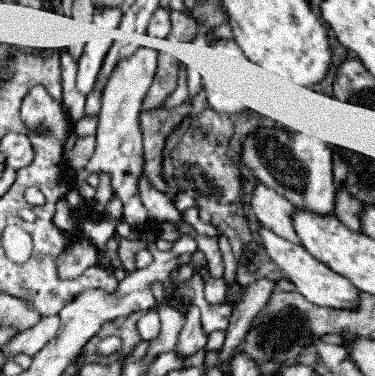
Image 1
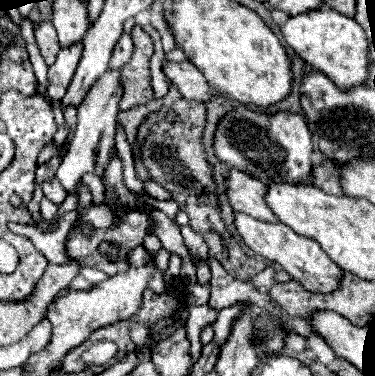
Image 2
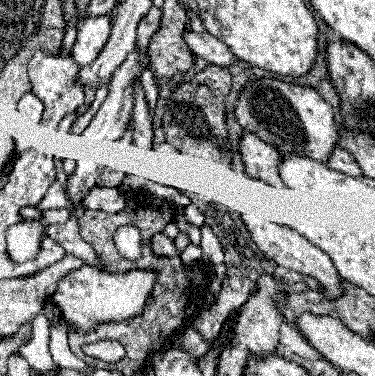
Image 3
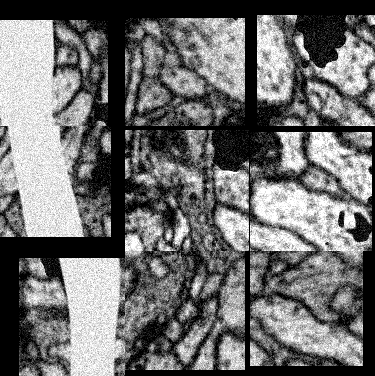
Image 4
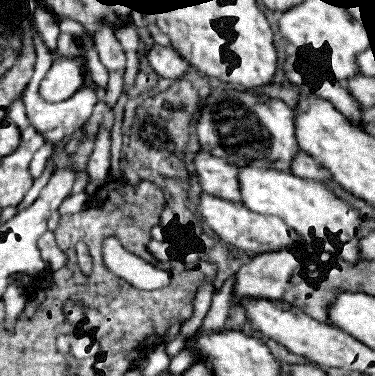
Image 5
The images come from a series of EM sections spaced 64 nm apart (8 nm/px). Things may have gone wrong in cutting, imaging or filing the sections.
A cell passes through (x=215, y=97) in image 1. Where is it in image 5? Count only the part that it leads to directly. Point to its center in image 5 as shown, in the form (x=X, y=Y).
(x=168, y=64)

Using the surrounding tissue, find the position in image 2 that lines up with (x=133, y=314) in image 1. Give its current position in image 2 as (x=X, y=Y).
(x=124, y=319)

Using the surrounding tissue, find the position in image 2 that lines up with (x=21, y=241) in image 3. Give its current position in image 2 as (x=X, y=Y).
(x=5, y=255)

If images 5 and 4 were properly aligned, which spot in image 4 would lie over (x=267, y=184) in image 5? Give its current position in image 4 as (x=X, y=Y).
(x=270, y=188)

